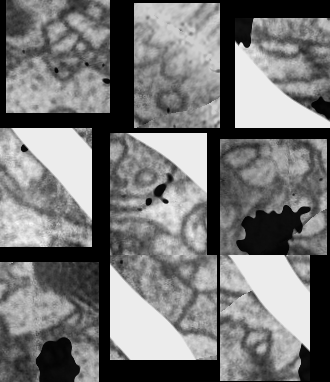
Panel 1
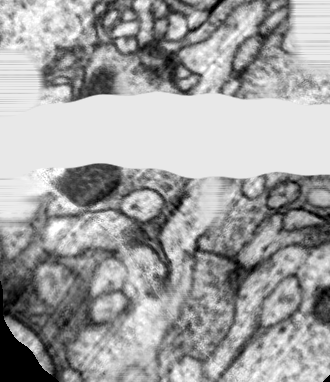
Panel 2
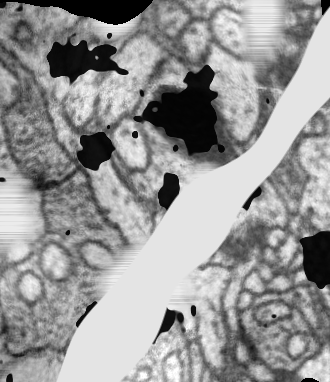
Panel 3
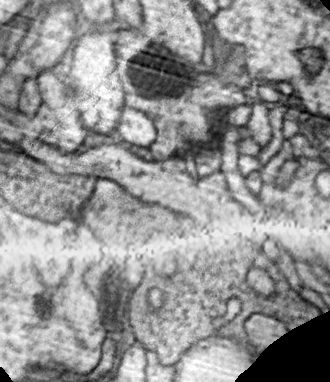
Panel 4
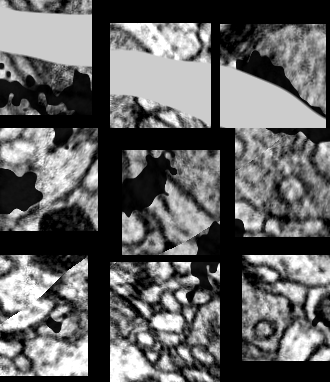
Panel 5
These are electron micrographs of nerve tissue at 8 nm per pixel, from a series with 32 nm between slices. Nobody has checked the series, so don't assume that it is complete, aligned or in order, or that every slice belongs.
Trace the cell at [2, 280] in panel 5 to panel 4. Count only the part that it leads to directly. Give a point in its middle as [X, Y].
[169, 19]

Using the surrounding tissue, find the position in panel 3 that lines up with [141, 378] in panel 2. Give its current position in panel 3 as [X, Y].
[18, 41]

